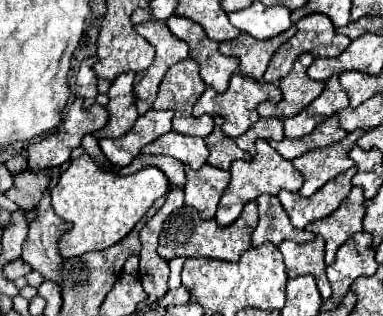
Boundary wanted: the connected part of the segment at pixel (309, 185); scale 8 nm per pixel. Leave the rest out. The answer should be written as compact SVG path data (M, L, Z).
M356 129L356 131L348 133L342 141L338 141L334 145L312 149L312 151L292 159L292 165L304 175L304 185L298 193L302 197L310 197L324 183L328 183L336 175L344 173L346 169L350 169L354 163L348 157L348 153L362 135L364 135L364 131Z

